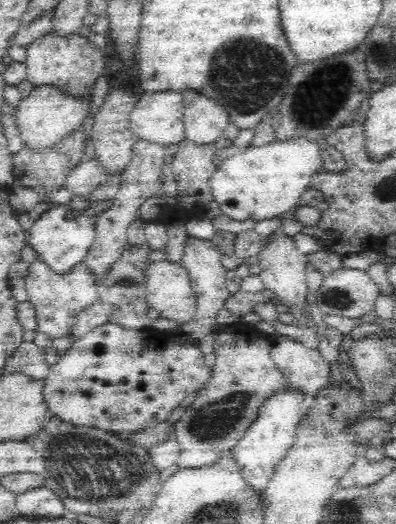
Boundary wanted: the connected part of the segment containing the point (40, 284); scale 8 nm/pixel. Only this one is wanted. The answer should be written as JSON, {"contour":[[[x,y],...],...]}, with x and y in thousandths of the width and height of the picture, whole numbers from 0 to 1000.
{"contour":[[[91,494],[73,504],[63,542],[71,561],[68,573],[88,590],[93,616],[88,635],[106,635],[121,647],[167,643],[194,611],[197,599],[247,571],[250,546],[212,500],[197,502],[167,525],[141,525],[109,498]]]}

